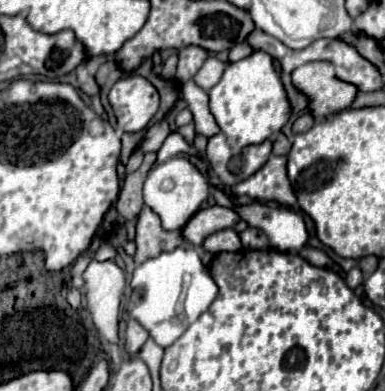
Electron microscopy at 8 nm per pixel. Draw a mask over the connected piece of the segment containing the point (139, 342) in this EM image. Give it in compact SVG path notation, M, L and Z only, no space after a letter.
M128 319L126 335L124 335L124 341L126 341L124 343L124 351L126 351L126 355L128 357L136 357L148 337L150 337L150 333L136 319Z

